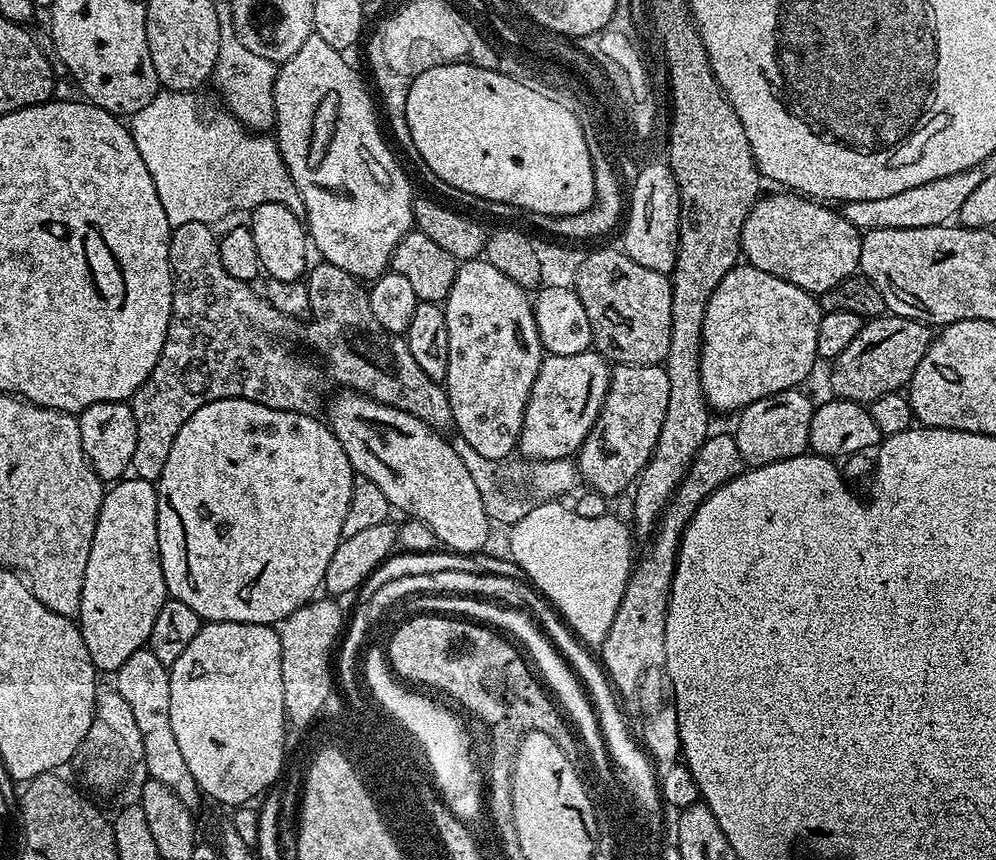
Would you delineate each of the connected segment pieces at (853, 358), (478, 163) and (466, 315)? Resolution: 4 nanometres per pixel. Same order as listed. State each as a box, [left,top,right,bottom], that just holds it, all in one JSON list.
[[831,314,933,406],[406,63,594,216],[442,258,546,462]]

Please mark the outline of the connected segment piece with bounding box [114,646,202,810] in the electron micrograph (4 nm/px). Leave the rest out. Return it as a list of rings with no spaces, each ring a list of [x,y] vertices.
[[[148,647],[138,649],[114,673],[114,688],[126,700],[134,714],[135,724],[142,736],[142,747],[145,751],[145,764],[151,779],[168,786],[185,803],[188,809],[196,810],[202,801],[198,782],[182,758],[182,749],[174,739],[174,729],[170,726],[170,678],[169,665],[158,662]]]

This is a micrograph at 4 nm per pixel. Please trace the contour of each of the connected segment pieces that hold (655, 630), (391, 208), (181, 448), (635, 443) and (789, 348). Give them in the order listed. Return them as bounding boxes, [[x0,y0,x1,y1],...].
[[598,435,745,712],[273,35,414,282],[155,398,354,626],[578,364,670,498],[700,262,821,413]]

